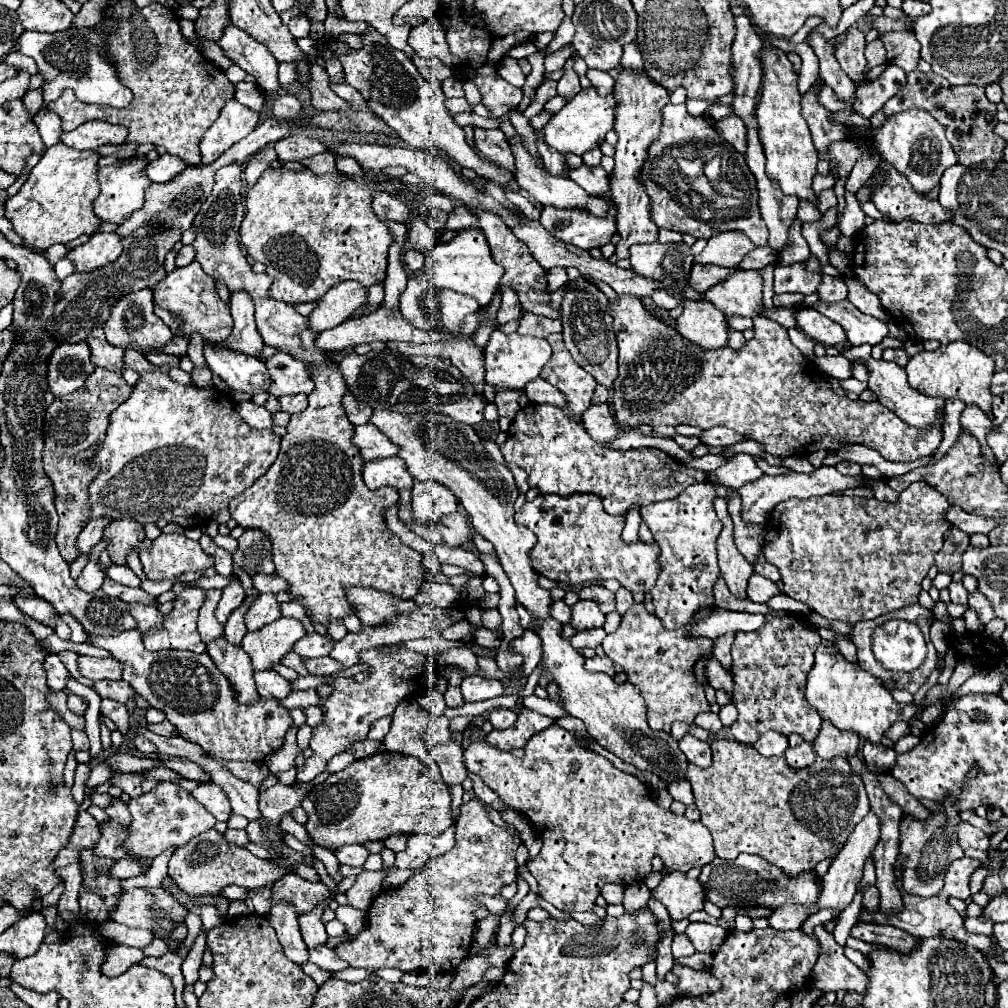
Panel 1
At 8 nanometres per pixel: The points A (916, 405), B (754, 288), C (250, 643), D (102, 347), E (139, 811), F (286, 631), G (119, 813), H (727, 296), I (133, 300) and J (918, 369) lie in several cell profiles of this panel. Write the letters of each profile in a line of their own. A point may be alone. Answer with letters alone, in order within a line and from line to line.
A
B H
C F
D
E
G
I
J

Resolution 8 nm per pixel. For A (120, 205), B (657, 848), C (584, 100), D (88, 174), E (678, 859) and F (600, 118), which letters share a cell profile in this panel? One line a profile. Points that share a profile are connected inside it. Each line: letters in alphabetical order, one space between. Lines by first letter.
A
B E
C F
D

